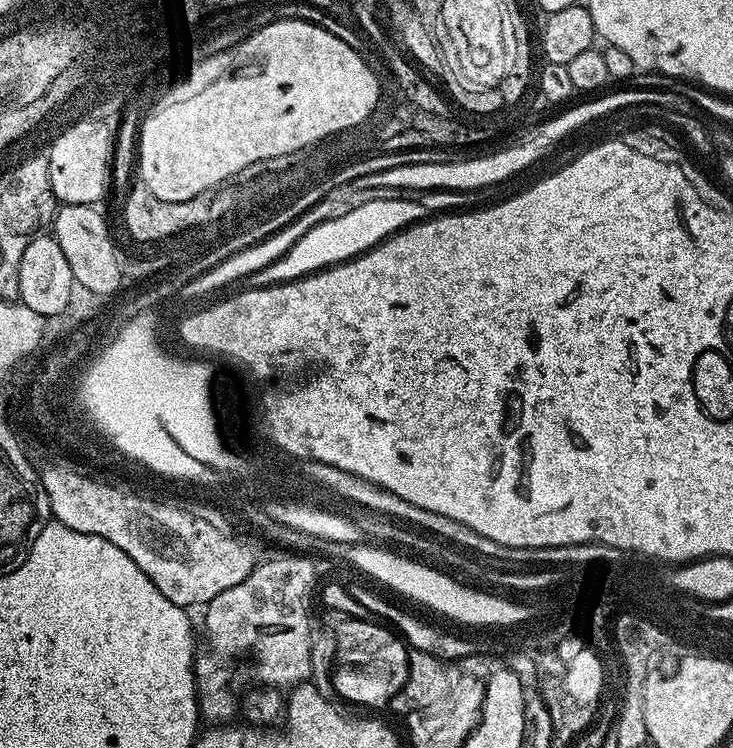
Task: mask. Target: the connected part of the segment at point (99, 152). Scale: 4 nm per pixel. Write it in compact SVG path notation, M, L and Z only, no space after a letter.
M70 123L68 129L52 144L52 149L46 152L48 165L50 166L50 186L54 190L57 201L61 205L66 204L91 204L99 205L109 195L108 175L112 172L112 160L114 161L114 140L108 136L108 132L102 130L99 124Z

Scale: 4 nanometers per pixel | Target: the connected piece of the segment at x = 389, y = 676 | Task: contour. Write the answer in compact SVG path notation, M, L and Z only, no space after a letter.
M344 618L340 622L334 628L337 652L331 673L337 694L352 704L365 704L368 708L380 708L399 697L408 682L409 649L405 641L391 627L372 618Z

